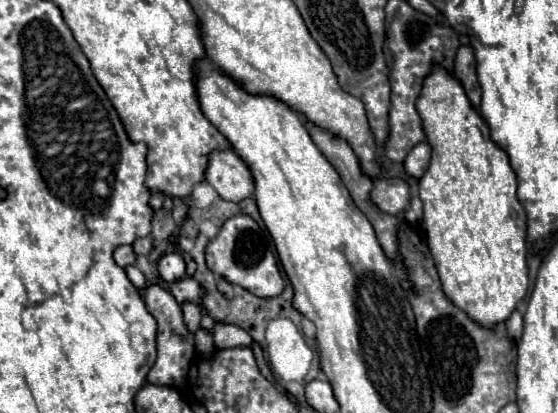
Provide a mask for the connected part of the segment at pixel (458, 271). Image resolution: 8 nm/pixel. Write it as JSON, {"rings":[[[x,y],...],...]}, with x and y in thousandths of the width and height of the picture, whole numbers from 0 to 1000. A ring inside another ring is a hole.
{"rings":[[[780,165],[758,199],[747,242],[747,271],[758,291],[765,344],[776,358],[772,397],[751,436],[751,475],[758,489],[758,557],[776,620],[797,717],[830,751],[844,775],[873,799],[909,780],[948,697],[941,547],[944,523],[927,484],[927,431],[912,402],[909,373],[884,349],[869,291],[851,271],[833,232],[823,194],[794,165]]]}

